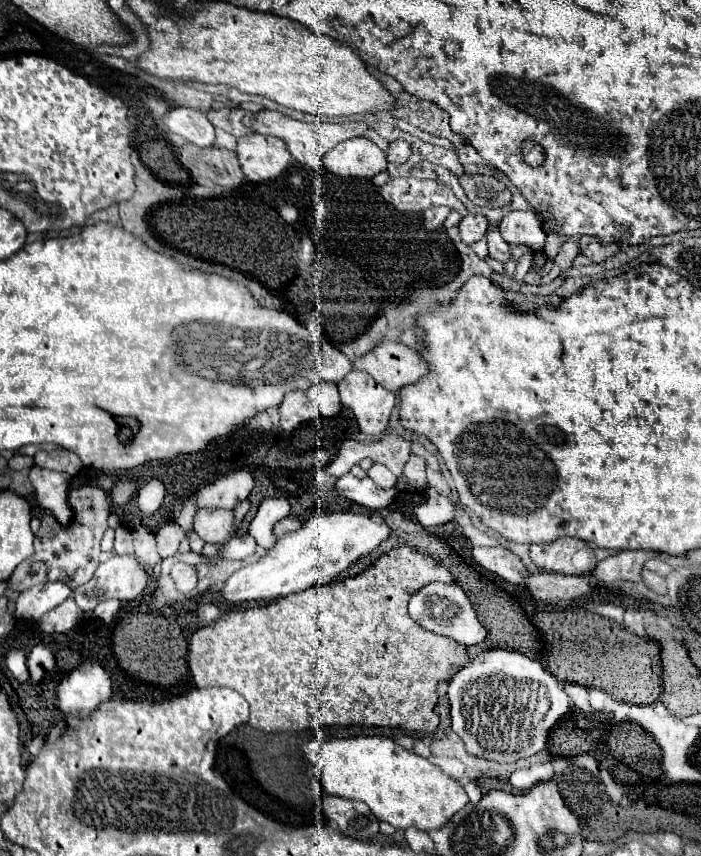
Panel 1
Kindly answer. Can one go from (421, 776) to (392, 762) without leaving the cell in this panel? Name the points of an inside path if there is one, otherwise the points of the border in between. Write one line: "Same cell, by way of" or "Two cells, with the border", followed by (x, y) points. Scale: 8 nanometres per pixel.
Same cell, by way of (408, 767)

